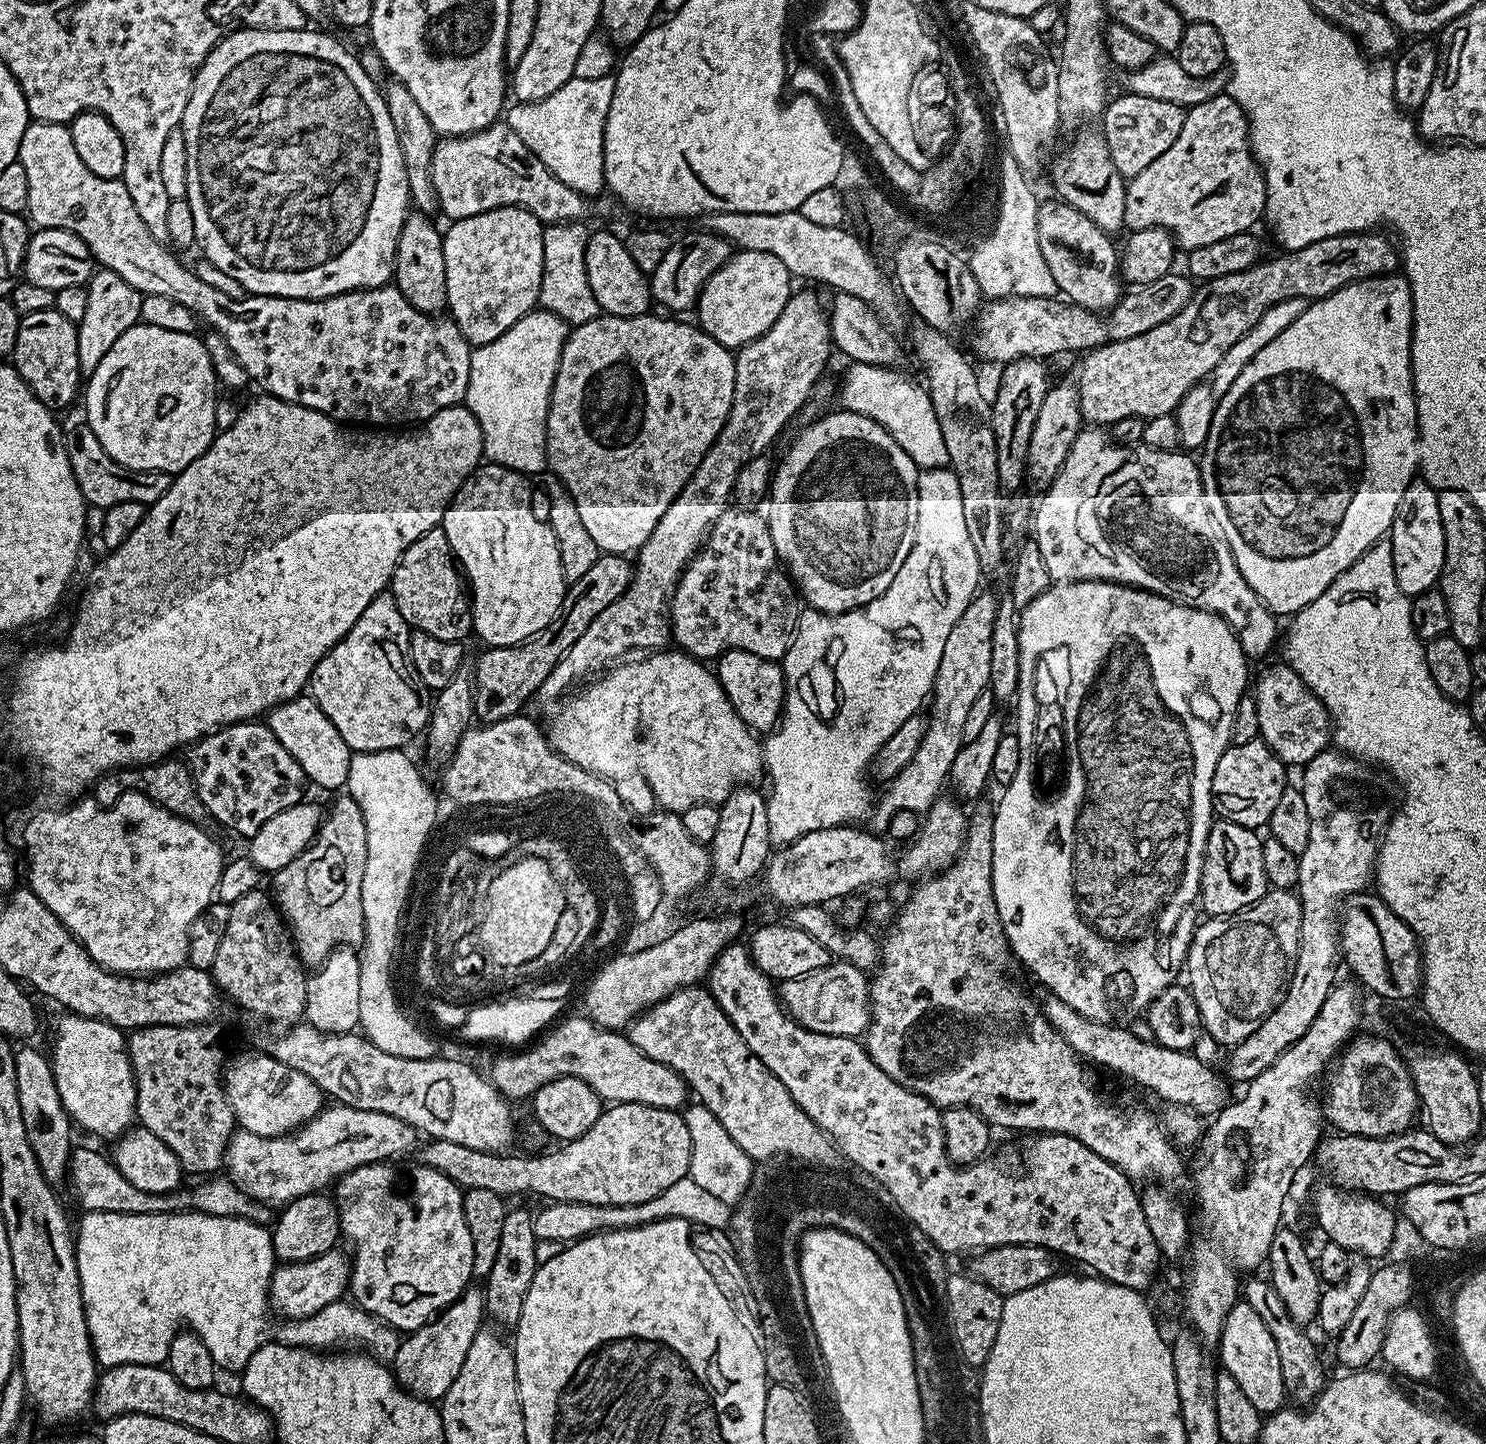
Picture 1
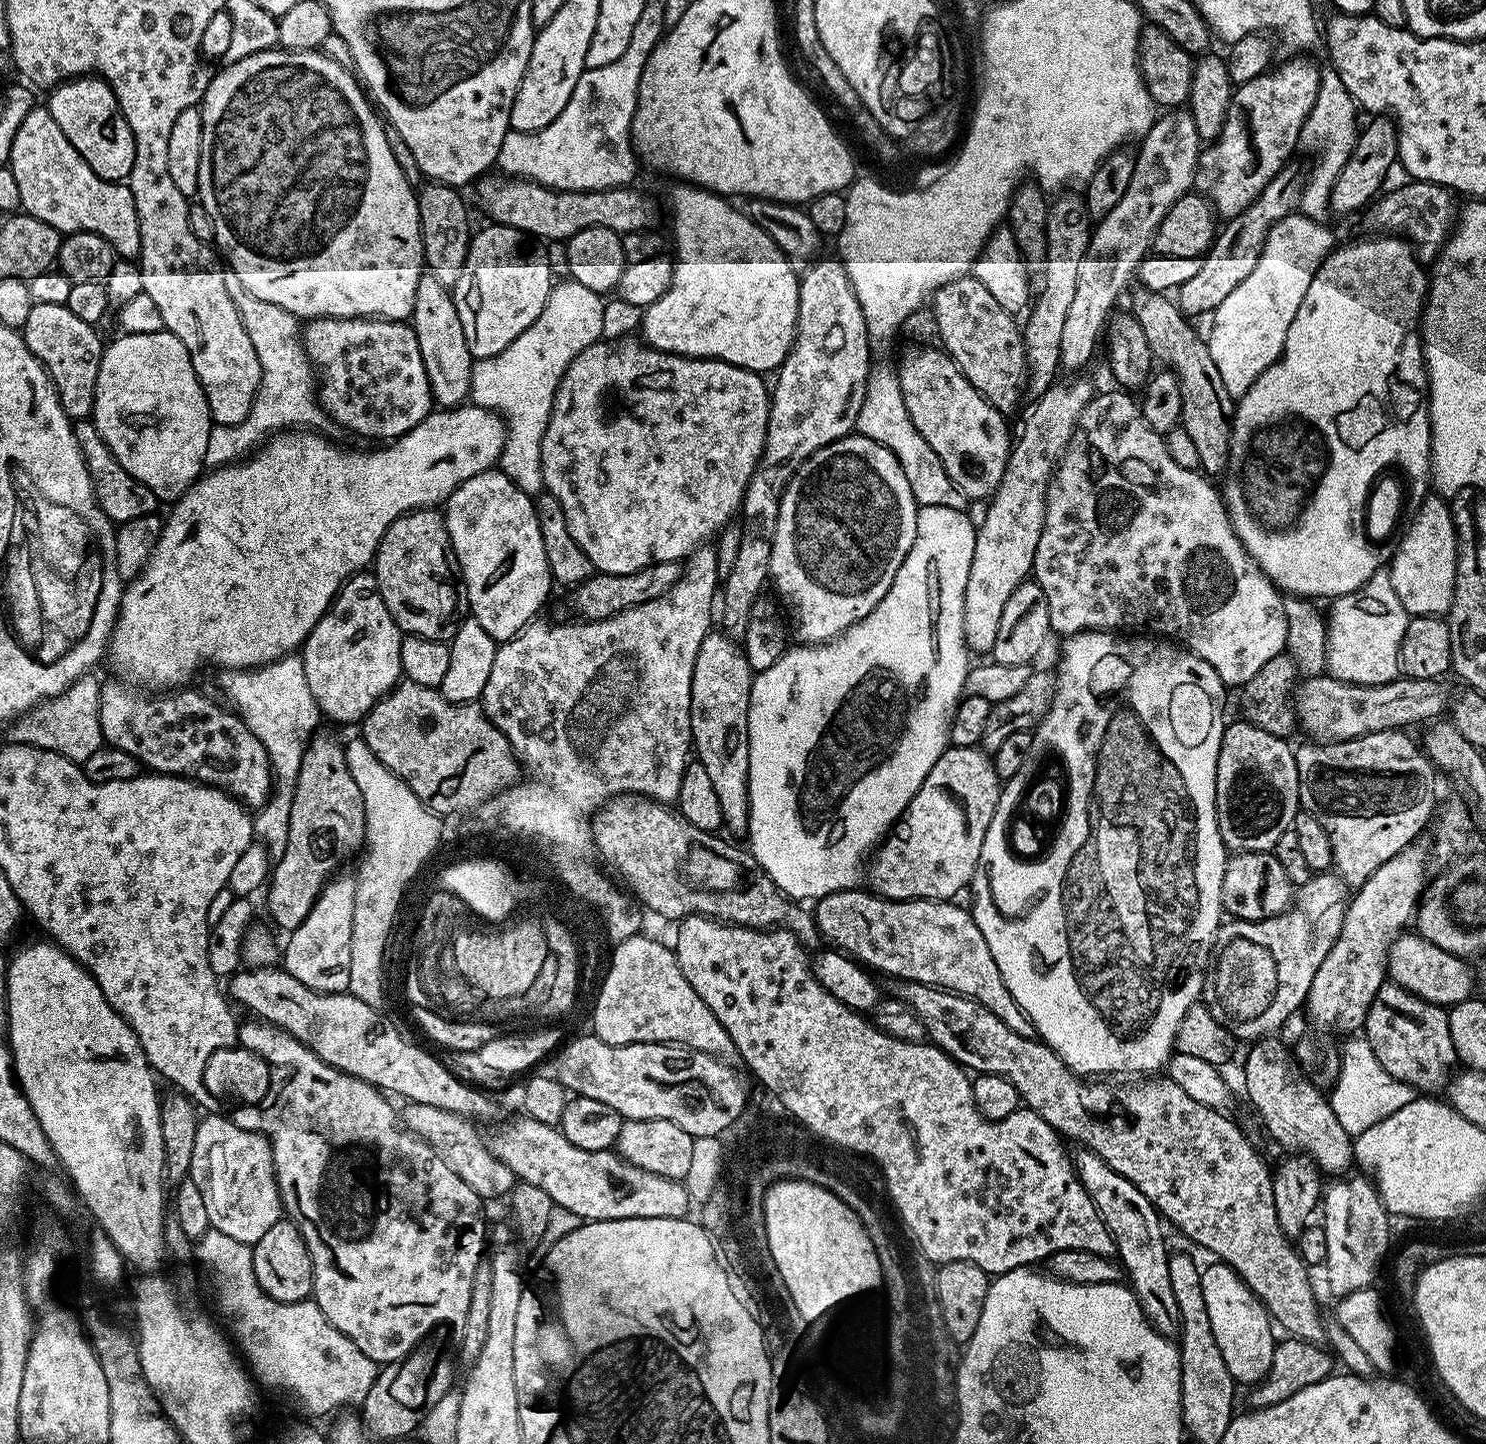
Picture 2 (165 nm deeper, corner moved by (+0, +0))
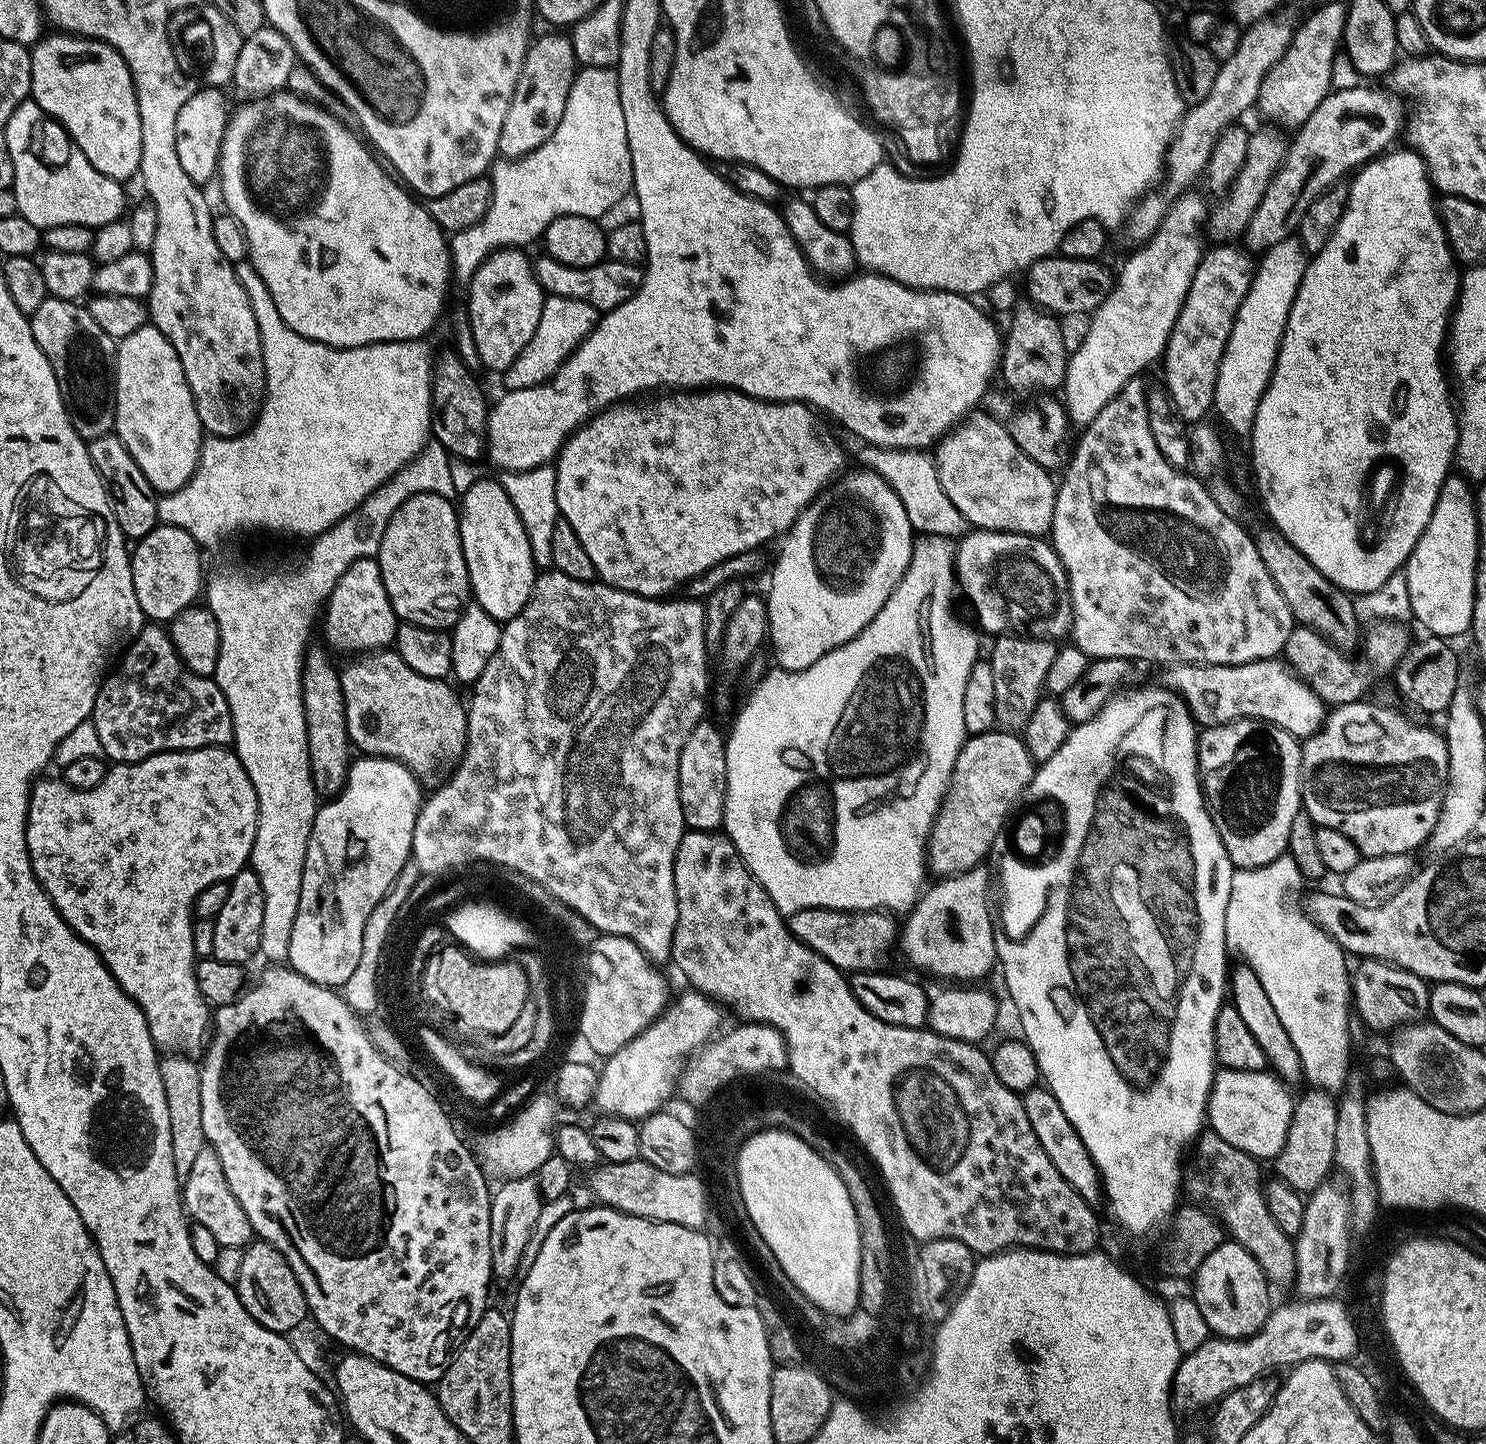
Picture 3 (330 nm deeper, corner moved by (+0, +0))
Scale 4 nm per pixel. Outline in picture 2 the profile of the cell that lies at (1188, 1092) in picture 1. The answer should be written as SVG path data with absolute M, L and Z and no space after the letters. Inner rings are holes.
M848 888L844 892L826 894L815 901L816 928L839 950L869 969L897 976L897 981L913 980L971 996L986 1010L998 1014L1010 1030L1032 1036L1034 1029L1028 1015L1018 1006L1002 982L998 962L982 938L982 930L974 922L967 907L959 908L947 900L886 900L865 890Z

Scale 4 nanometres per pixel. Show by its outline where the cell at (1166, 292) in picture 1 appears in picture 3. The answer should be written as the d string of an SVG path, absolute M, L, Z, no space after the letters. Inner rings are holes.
M1383 87L1382 89L1338 88L1329 91L1328 96L1322 98L1322 102L1318 102L1318 110L1314 110L1314 114L1310 114L1310 118L1306 118L1306 122L1295 129L1288 145L1286 158L1278 174L1272 176L1270 186L1266 186L1266 194L1262 194L1262 202L1258 202L1258 210L1254 210L1254 218L1250 218L1248 228L1244 231L1243 243L1253 253L1263 254L1278 242L1289 239L1299 229L1302 214L1310 210L1312 203L1326 189L1337 187L1343 181L1340 179L1344 175L1347 177L1353 170L1359 169L1368 161L1375 160L1377 156L1389 151L1395 145L1392 143L1395 142L1396 135L1399 132L1401 135L1405 131L1406 104L1401 97Z

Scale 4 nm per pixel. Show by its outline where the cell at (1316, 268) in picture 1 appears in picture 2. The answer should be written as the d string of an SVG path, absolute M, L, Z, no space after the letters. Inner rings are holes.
M1412 180L1407 183L1401 188L1394 189L1393 192L1385 191L1379 199L1363 209L1364 228L1368 231L1365 233L1406 234L1406 239L1411 244L1413 252L1416 253L1417 260L1428 266L1440 255L1445 242L1452 234L1458 219L1457 197L1452 189L1443 188L1441 184L1434 182Z

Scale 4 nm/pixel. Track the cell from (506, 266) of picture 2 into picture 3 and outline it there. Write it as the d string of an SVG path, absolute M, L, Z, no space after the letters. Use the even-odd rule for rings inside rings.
M519 247L499 248L485 258L472 281L466 285L468 321L474 330L478 356L485 369L493 368L498 374L507 372L523 348L534 338L538 318L542 318L546 293L538 282L533 261L530 256L528 260L524 252L527 251Z

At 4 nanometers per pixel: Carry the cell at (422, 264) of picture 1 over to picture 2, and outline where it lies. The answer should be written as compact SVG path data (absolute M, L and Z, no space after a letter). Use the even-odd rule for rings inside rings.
M427 274L420 277L418 290L414 290L410 323L418 338L418 350L422 350L422 366L426 366L426 378L430 378L433 401L444 410L461 407L469 399L474 357L466 346L462 318L458 318L452 293L438 282L438 278Z

